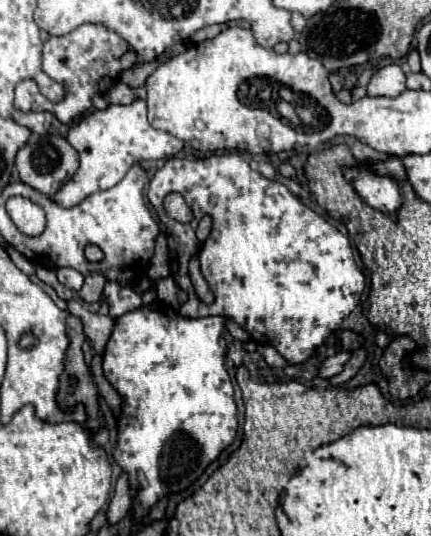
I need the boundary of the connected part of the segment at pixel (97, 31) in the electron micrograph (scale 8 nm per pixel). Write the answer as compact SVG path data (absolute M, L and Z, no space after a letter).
M82 24L70 34L64 36L52 36L44 42L44 52L42 52L42 70L60 82L66 90L66 96L62 102L50 102L46 100L34 80L24 80L16 88L16 108L28 112L28 110L48 110L56 114L56 118L64 124L70 124L74 118L78 118L80 112L86 112L92 102L90 98L94 94L104 94L116 80L118 76L128 70L134 62L138 60L136 52L116 34L110 32L108 28L100 24Z

